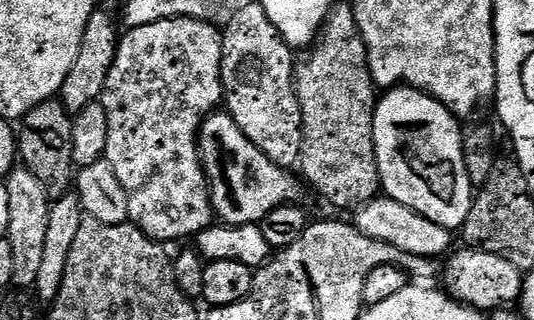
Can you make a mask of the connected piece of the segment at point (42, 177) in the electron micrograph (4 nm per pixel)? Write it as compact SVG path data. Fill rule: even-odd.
M53 98L42 102L38 106L34 106L34 110L30 110L22 118L22 125L18 132L20 142L20 160L23 167L28 169L30 174L34 174L34 178L38 178L38 182L42 182L44 189L48 191L49 197L59 198L70 192L74 184L74 163L72 161L72 124L73 113L69 112L59 99Z

